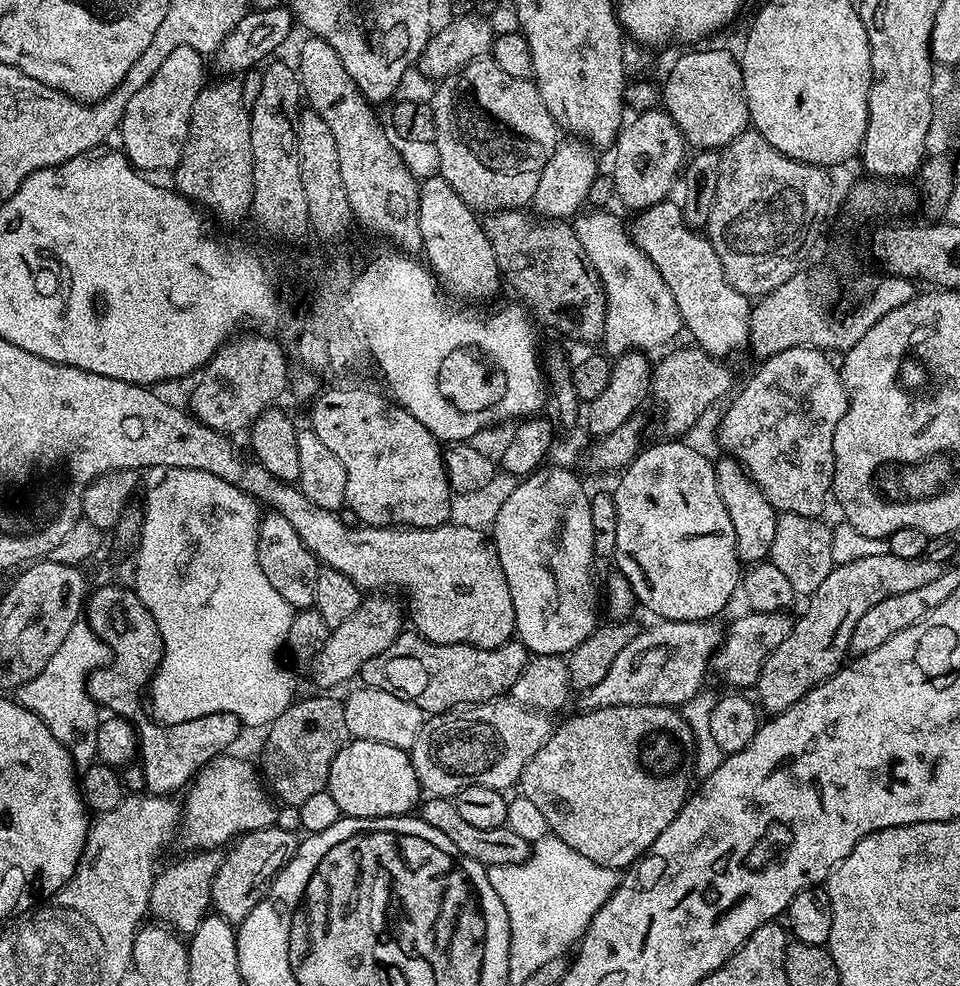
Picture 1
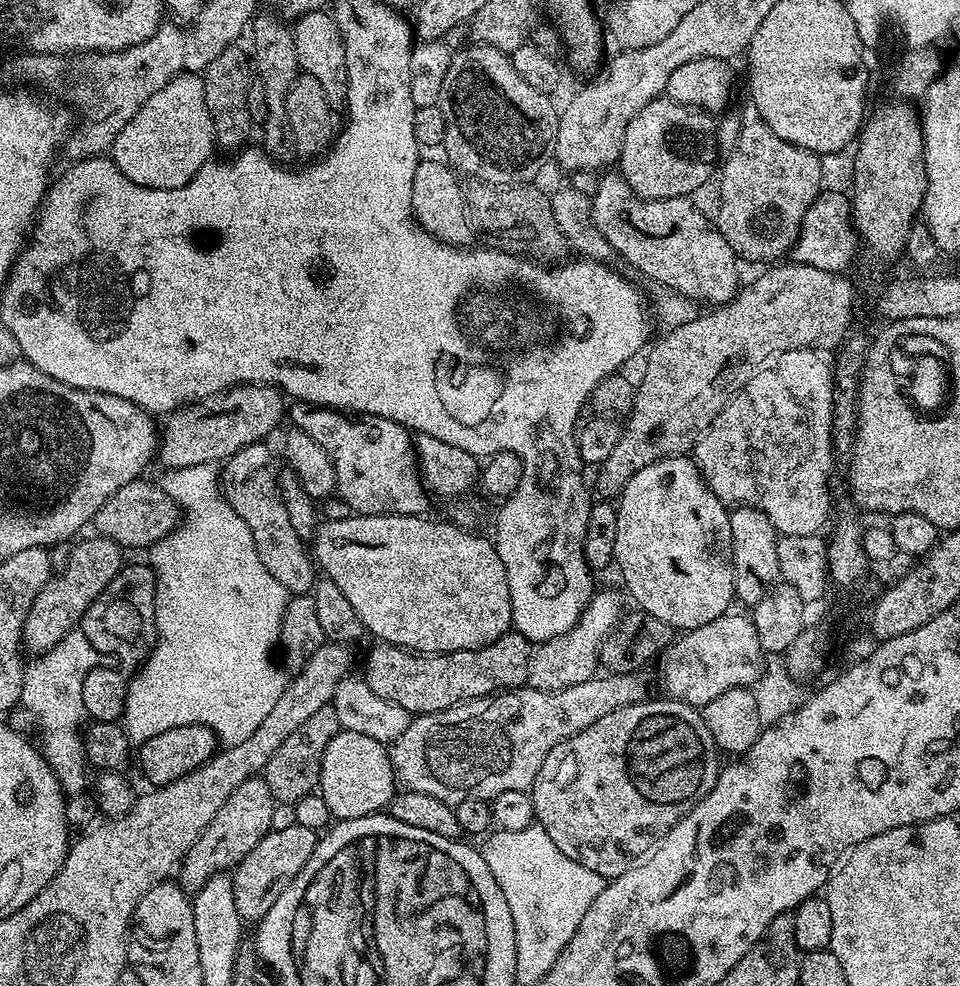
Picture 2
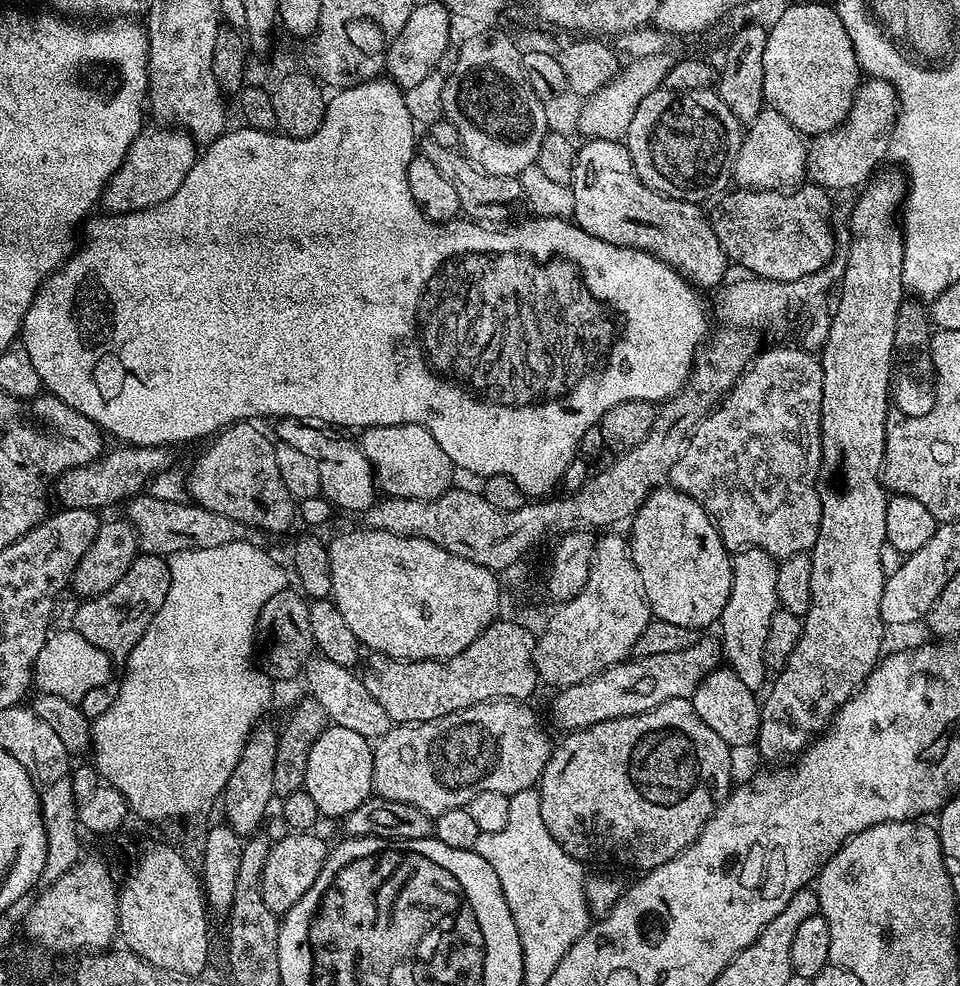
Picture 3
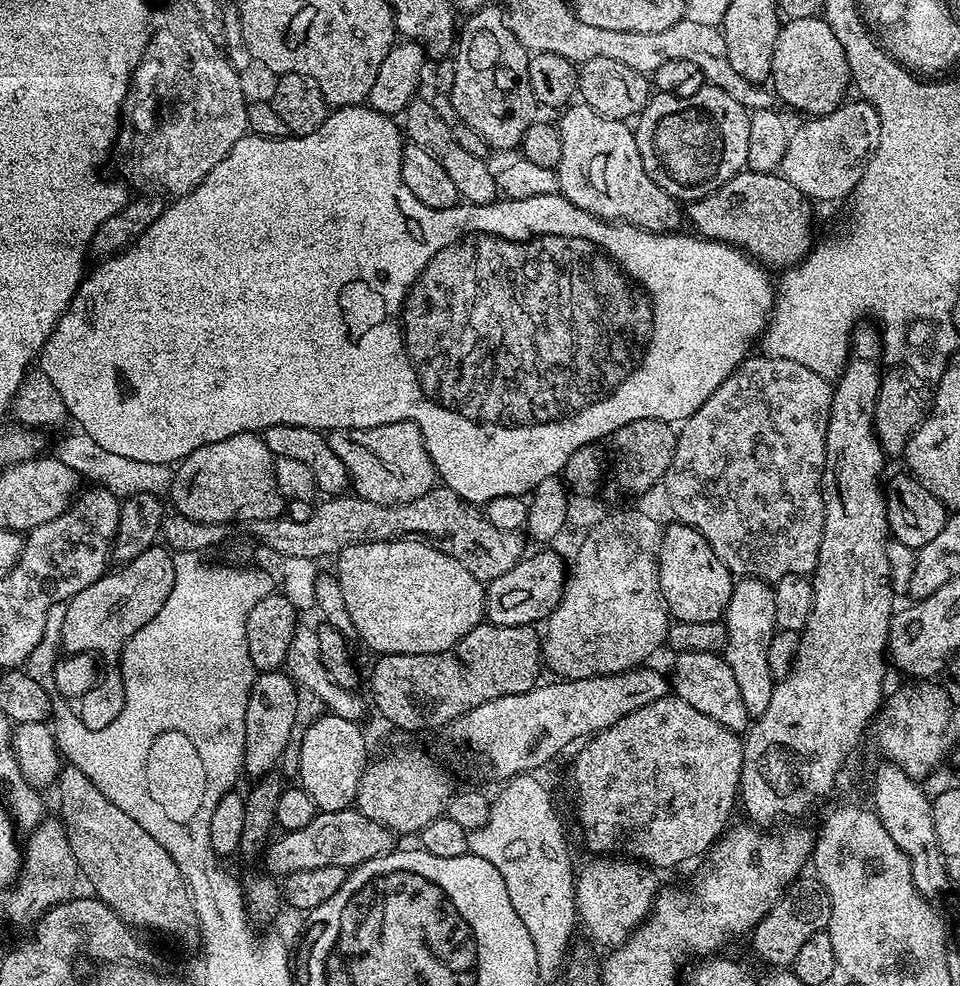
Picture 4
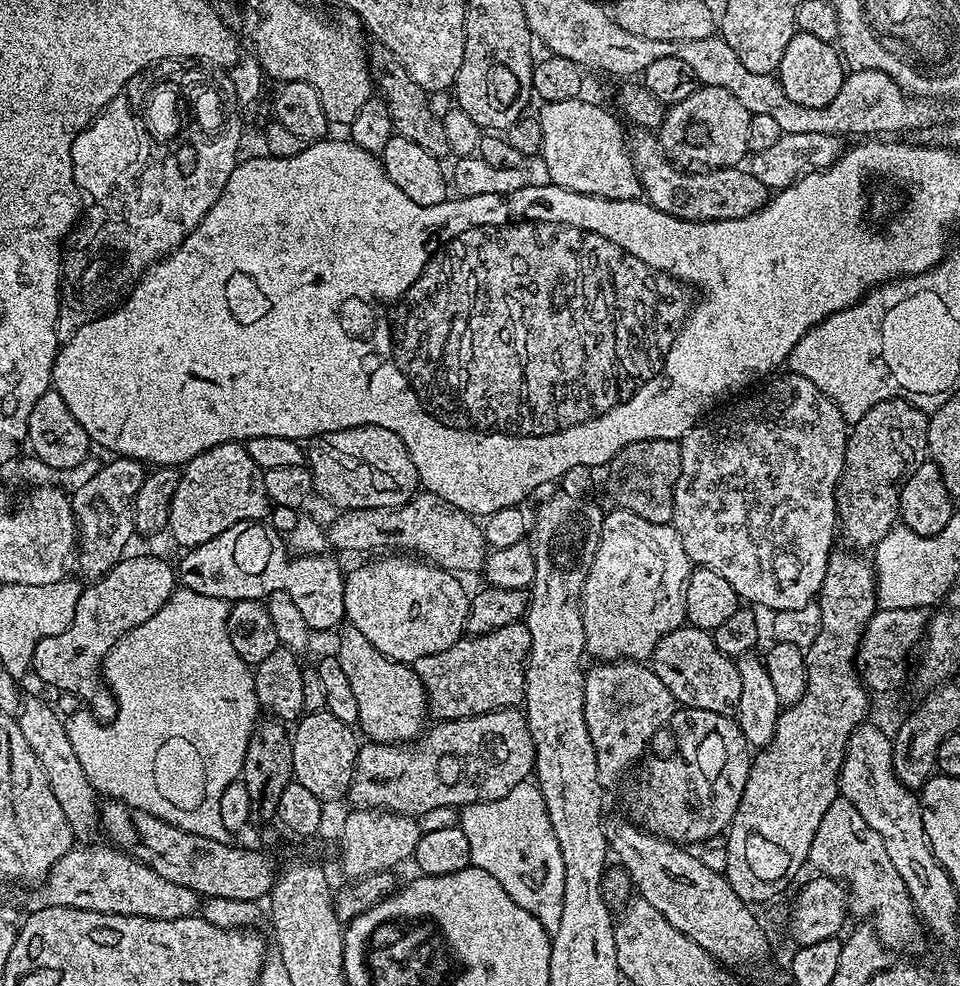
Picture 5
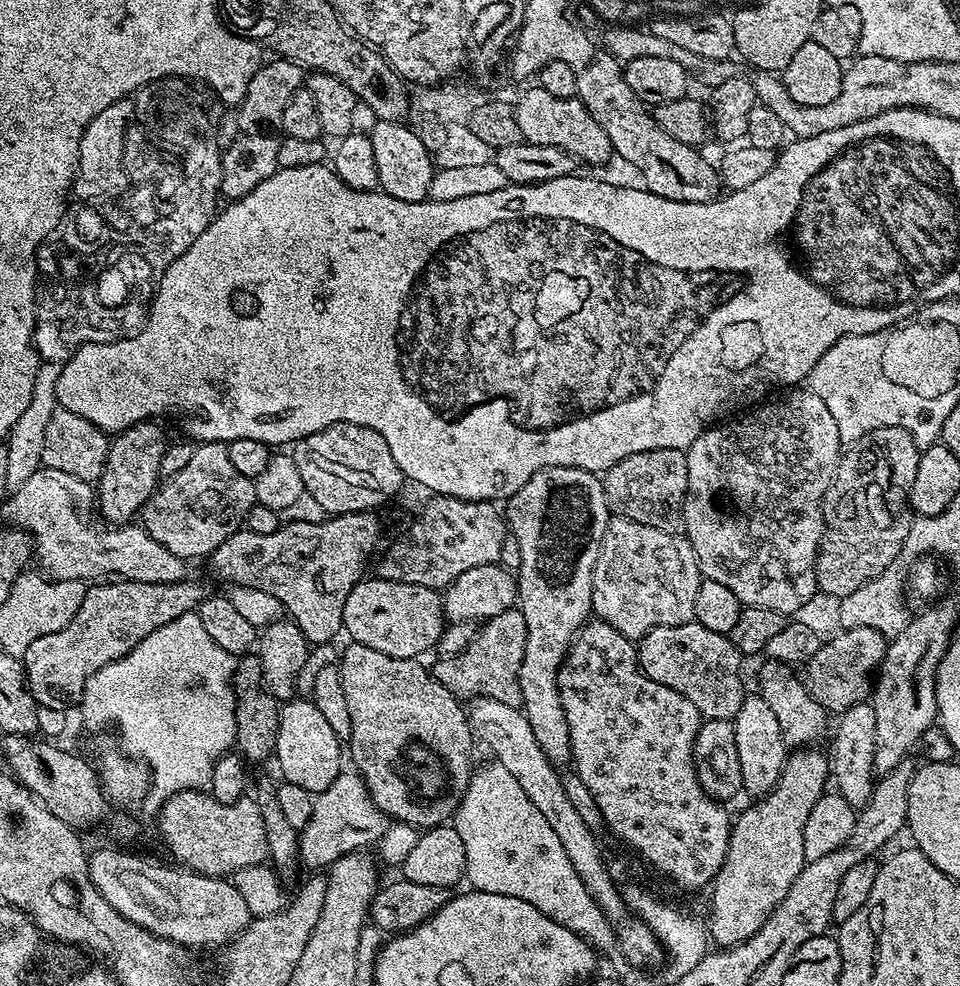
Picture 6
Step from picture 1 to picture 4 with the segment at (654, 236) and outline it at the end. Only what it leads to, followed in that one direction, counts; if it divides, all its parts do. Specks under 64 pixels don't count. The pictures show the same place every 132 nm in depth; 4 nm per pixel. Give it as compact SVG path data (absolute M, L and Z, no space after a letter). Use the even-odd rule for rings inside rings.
M583 102L567 105L559 116L562 158L555 168L556 177L560 180L560 192L574 207L586 210L599 220L632 224L635 228L645 228L648 232L675 232L681 227L681 205L676 197L666 194L666 190L662 190L662 186L658 186L658 182L646 174L646 166L642 166L642 154L638 154L635 131L625 121L604 117Z

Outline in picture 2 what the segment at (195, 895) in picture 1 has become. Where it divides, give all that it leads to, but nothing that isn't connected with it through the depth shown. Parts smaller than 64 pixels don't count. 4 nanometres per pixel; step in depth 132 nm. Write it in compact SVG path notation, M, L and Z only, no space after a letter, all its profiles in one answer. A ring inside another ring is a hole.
M263 775L251 776L230 798L226 798L226 806L214 814L210 826L202 830L198 842L190 846L184 859L178 865L178 883L185 892L195 894L210 878L235 869L236 865L258 846L258 842L266 833L272 831L272 819L277 801L270 794L270 786Z

